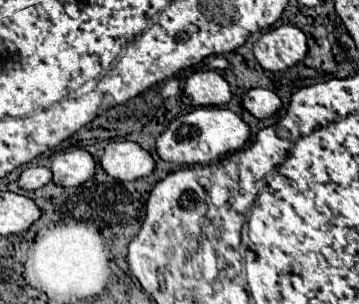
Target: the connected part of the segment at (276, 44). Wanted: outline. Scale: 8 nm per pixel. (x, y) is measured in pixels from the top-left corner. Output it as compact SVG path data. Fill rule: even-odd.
M281 25L263 33L253 45L255 59L267 71L285 71L307 55L307 37L295 25Z

